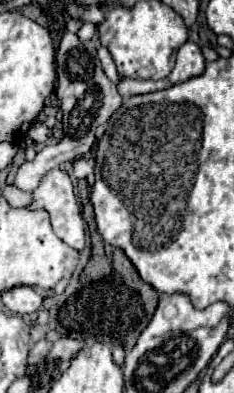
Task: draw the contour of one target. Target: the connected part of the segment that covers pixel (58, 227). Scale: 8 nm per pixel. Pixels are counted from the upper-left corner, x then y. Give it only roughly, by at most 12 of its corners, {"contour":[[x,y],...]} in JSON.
{"contour":[[50,169],[28,209],[48,211],[54,233],[78,253],[84,219],[72,179]]}

